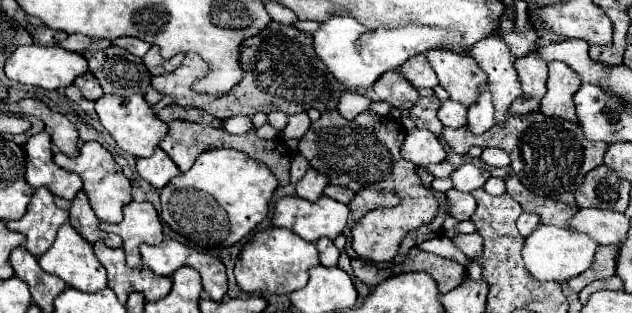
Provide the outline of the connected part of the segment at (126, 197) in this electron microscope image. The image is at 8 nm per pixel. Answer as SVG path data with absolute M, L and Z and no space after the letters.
M85 142L79 150L77 158L69 158L63 152L55 154L55 164L81 176L83 180L83 192L89 198L89 204L93 208L93 212L97 214L97 218L101 222L111 222L111 224L119 224L123 220L123 206L129 204L131 198L131 182L127 180L127 176L123 174L123 170L119 168L119 164L113 160L113 156L99 144L99 142Z

